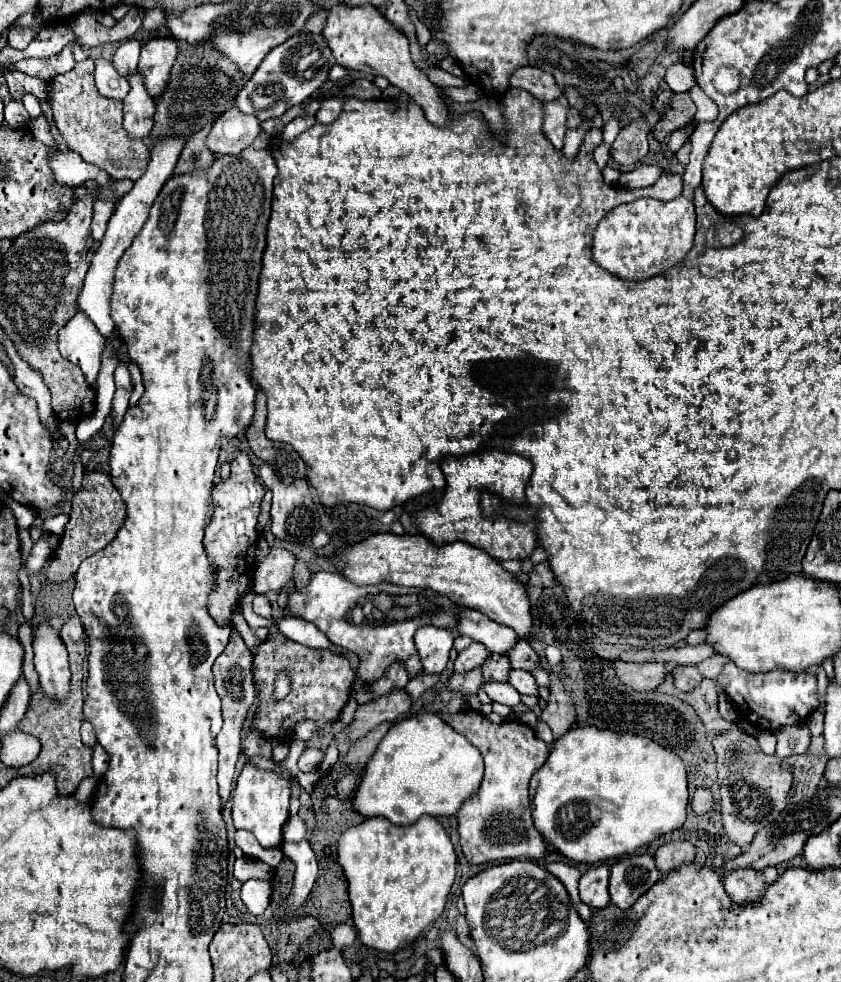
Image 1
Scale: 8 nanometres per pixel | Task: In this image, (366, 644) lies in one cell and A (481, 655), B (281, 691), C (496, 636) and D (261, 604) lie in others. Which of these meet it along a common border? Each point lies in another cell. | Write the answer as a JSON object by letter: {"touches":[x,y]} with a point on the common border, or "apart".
{"A":"apart","B":"apart","C":{"touches":[459,620]},"D":"apart"}

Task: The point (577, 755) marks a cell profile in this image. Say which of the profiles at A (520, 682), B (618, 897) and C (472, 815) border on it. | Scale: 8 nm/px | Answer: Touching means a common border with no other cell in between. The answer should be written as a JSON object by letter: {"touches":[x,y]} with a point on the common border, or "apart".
{"A":"apart","B":{"touches":[624,857]},"C":{"touches":[531,800]}}

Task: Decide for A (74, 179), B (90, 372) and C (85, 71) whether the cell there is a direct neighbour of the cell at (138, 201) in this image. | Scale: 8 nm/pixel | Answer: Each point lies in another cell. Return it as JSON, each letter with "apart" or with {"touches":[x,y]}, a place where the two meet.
{"A":"apart","B":{"touches":[93,323]},"C":{"touches":[147,166]}}

